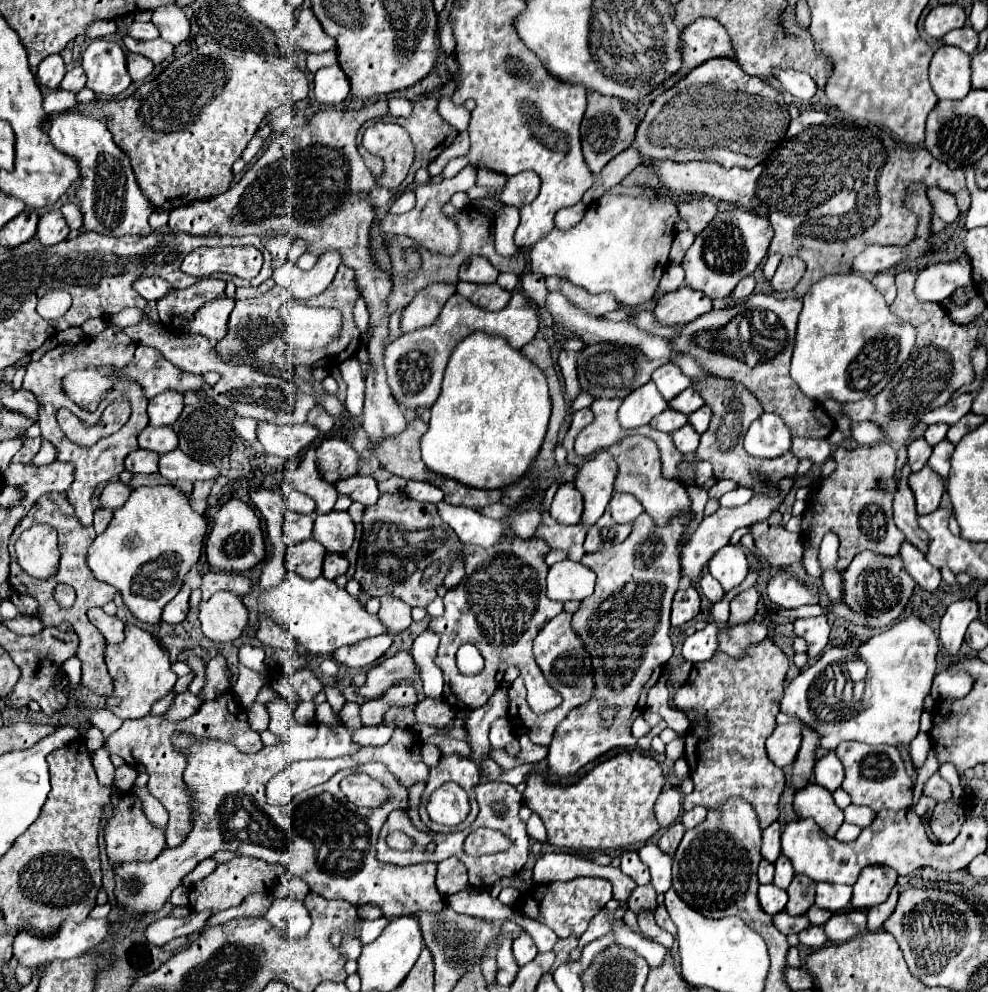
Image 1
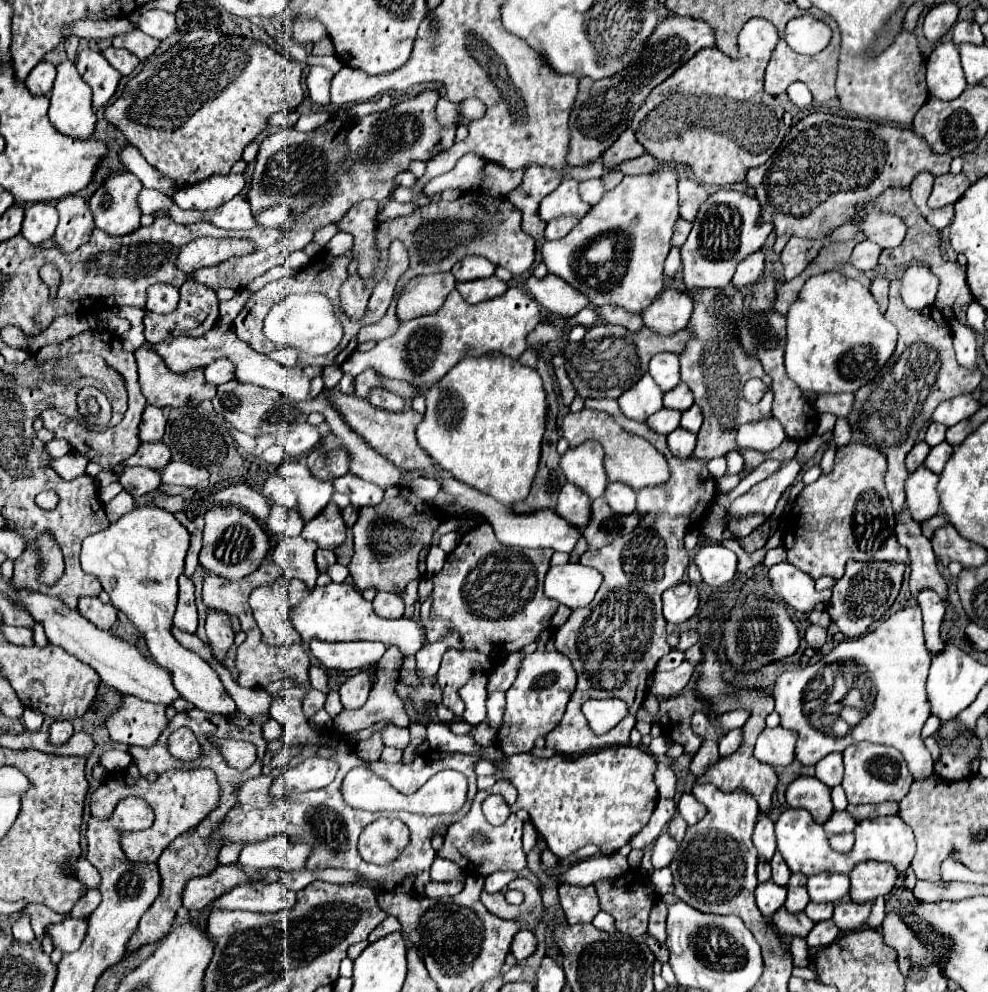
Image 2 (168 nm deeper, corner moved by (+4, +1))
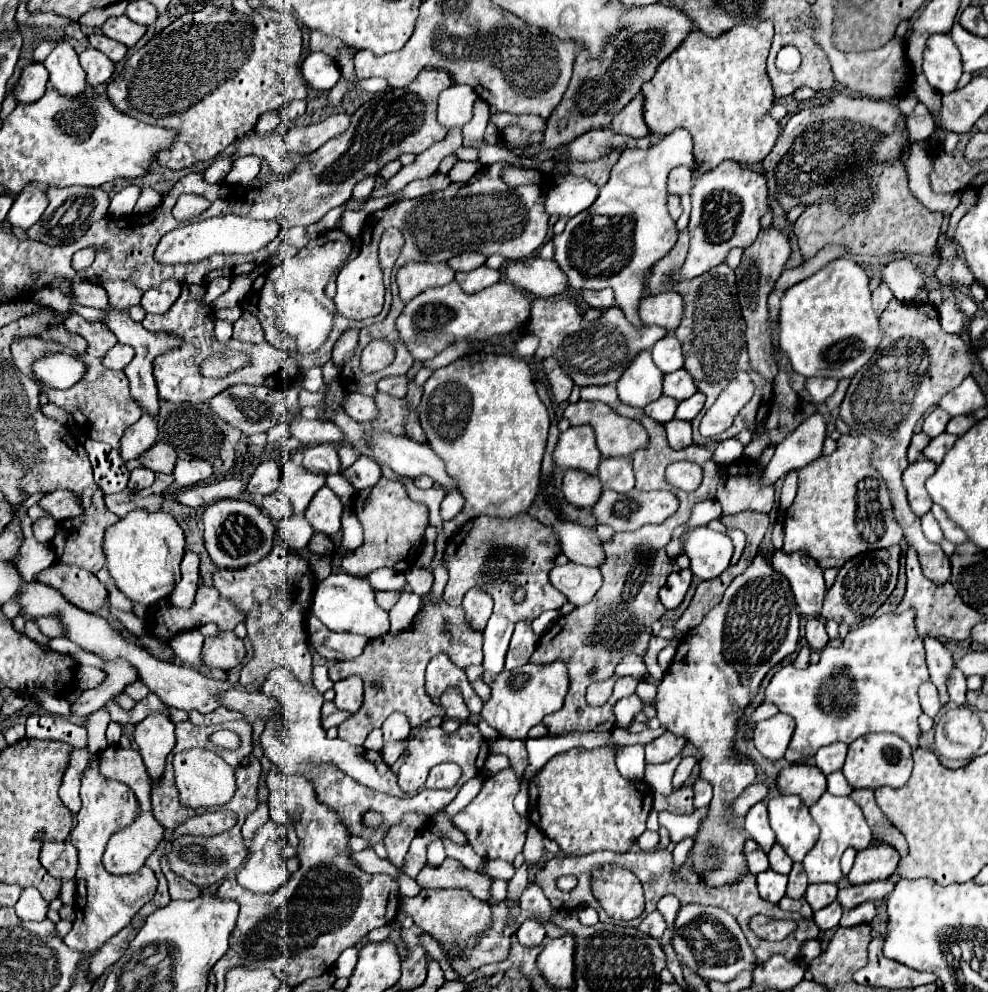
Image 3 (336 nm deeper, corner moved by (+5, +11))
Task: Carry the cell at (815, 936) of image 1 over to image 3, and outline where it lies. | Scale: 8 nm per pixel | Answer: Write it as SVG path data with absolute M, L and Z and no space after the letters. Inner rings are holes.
M833 902L833 904L817 910L813 920L815 920L815 924L819 926L819 930L831 930L831 928L837 928L837 926L839 926L841 912L843 912L843 908L841 908L837 902Z

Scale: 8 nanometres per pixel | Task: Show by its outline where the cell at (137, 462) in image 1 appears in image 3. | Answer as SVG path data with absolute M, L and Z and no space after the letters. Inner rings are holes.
M135 468L135 470L131 470L131 476L129 476L129 484L127 484L127 488L129 488L129 490L149 488L149 486L153 484L153 480L155 480L153 470L149 470L149 468Z

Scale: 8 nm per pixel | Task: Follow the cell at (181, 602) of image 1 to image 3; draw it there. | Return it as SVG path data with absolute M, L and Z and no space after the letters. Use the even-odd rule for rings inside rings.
M185 552L181 562L181 582L177 582L175 590L169 596L169 602L175 608L191 608L195 602L197 588L199 588L199 556L193 552Z

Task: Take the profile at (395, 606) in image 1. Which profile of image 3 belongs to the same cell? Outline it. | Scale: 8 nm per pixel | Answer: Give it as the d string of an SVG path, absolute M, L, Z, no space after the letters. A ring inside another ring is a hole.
M375 592L375 600L383 610L391 610L397 604L399 594L401 592Z

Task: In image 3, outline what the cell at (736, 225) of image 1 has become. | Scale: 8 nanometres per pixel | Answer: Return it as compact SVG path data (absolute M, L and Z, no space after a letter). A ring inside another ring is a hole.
M727 160L727 164L719 164L715 172L707 172L693 180L691 202L693 202L689 218L691 246L683 268L677 270L675 274L679 280L701 276L711 268L723 264L729 250L735 246L753 244L753 240L761 230L759 220L769 206L765 176Z

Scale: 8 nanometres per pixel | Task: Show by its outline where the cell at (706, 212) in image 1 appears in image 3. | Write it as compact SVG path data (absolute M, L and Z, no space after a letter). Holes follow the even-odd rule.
M679 166L679 168L671 170L669 182L667 182L669 194L675 194L681 198L683 194L691 192L691 186L693 186L693 176L691 176L691 170L687 166Z

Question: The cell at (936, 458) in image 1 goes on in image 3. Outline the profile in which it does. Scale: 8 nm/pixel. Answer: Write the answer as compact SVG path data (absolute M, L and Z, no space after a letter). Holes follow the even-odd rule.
M943 432L939 438L933 438L933 440L929 442L929 446L923 450L925 458L933 460L935 464L941 464L943 456L945 456L947 450L955 444L955 440L957 440L957 438L955 438L953 434L947 434L947 432Z

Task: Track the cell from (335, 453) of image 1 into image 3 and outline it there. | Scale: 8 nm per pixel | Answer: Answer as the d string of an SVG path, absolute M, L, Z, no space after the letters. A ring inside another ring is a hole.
M317 444L317 446L307 448L303 452L303 466L309 472L325 474L325 476L341 472L339 454L337 454L337 448L333 444Z

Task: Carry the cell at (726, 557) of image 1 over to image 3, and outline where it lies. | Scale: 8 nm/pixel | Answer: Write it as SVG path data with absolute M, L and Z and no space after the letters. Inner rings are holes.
M699 526L685 532L683 550L691 558L691 572L701 580L711 580L727 570L733 556L733 542L727 534Z

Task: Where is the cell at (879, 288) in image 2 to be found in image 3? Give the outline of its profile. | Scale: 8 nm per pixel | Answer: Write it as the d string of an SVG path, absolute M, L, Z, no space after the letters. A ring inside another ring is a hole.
M881 282L881 284L875 288L875 292L873 292L873 308L875 308L875 312L881 314L881 312L885 310L885 306L889 304L891 298L893 298L893 294L891 294L889 286L887 286L885 282Z

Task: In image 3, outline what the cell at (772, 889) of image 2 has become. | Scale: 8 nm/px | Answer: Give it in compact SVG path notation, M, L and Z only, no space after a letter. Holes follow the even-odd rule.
M771 868L757 874L757 888L759 888L759 894L763 896L763 900L777 904L785 894L785 886L787 886L787 876L777 874Z

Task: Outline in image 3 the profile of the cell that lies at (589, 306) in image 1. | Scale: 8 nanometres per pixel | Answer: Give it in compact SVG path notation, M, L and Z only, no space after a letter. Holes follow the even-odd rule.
M531 256L527 260L511 262L505 268L505 274L511 284L535 294L537 298L561 296L567 290L567 276L561 272L555 260Z

